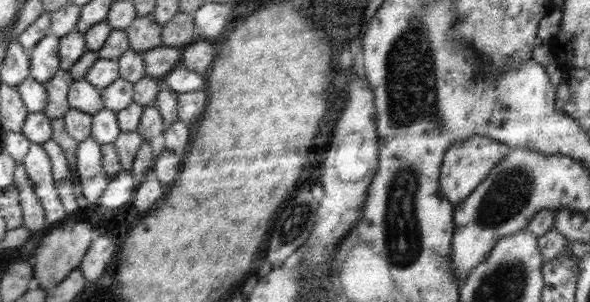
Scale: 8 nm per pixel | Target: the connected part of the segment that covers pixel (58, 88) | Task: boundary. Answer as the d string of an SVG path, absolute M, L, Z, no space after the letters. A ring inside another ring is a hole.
M59 68L56 74L53 74L53 77L44 83L47 90L47 105L43 113L49 119L65 116L70 107L67 94L72 81L71 74Z

